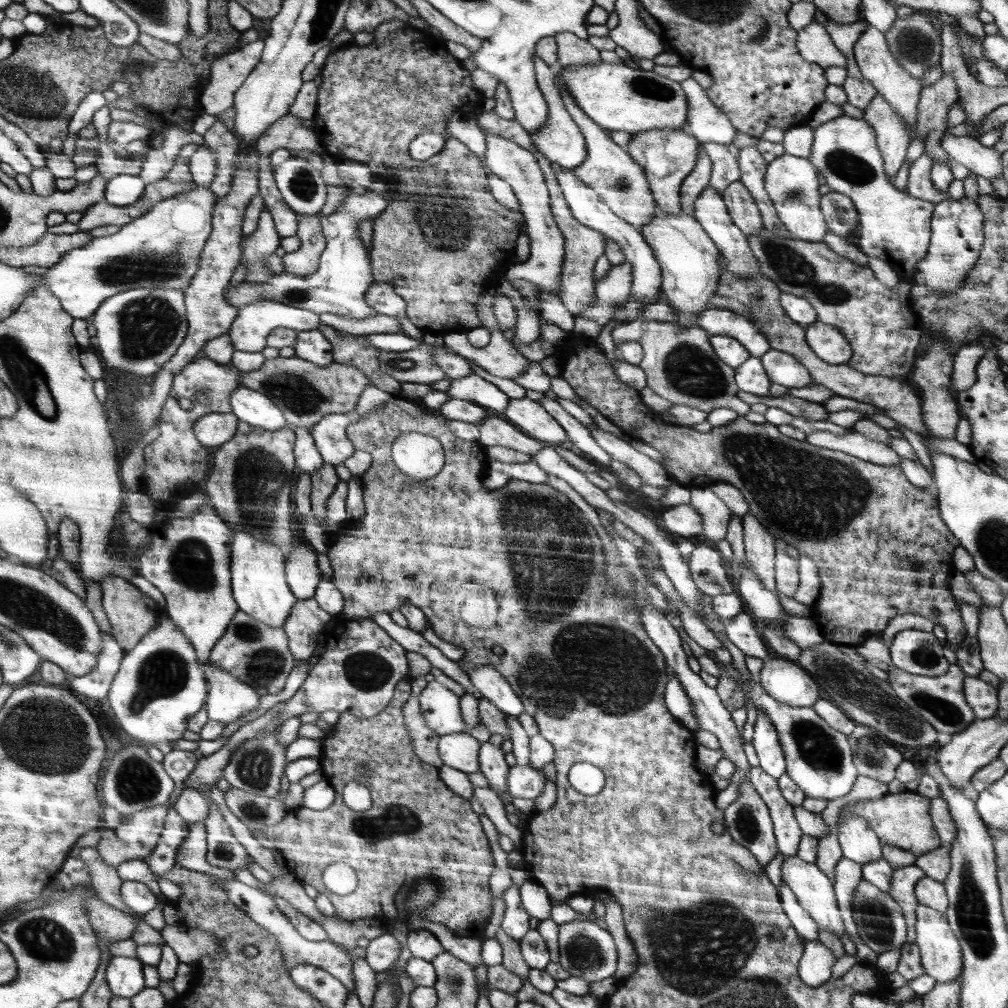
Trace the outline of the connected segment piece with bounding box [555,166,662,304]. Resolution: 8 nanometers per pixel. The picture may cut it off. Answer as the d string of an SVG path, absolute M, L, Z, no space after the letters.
M560 167L555 174L559 182L564 198L572 211L572 216L582 224L601 232L604 236L611 238L624 253L625 260L632 265L632 287L630 292L638 302L652 304L658 300L658 292L662 286L662 274L659 262L654 256L652 248L645 243L640 228L626 222L623 218L616 216L608 205L599 197L595 190L584 184L575 177L573 169Z

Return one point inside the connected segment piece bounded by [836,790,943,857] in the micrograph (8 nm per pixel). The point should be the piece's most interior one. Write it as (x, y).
(904, 820)

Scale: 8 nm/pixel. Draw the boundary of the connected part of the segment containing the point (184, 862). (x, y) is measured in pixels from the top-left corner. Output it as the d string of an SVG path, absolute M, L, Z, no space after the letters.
M203 822L190 823L188 826L188 836L180 844L177 864L189 868L190 870L201 871L210 875L217 875L220 879L235 879L227 869L218 869L208 864L206 860L207 840L206 828Z

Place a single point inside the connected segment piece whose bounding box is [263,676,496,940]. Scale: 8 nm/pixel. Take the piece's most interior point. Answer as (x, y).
(416, 828)

